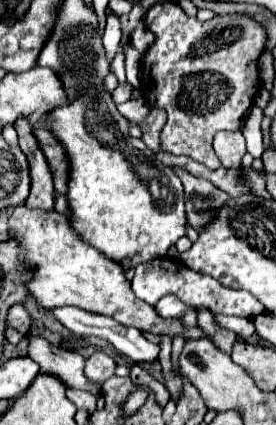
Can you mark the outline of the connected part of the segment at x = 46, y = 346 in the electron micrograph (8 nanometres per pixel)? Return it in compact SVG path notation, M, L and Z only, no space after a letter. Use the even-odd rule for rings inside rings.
M26 335L28 339L28 357L34 359L40 365L42 373L52 373L60 379L64 379L64 383L68 387L74 389L86 389L90 393L94 393L96 397L102 395L100 389L92 389L92 385L88 385L84 381L84 357L80 353L70 353L66 349L58 349L52 343L48 343L42 335Z

